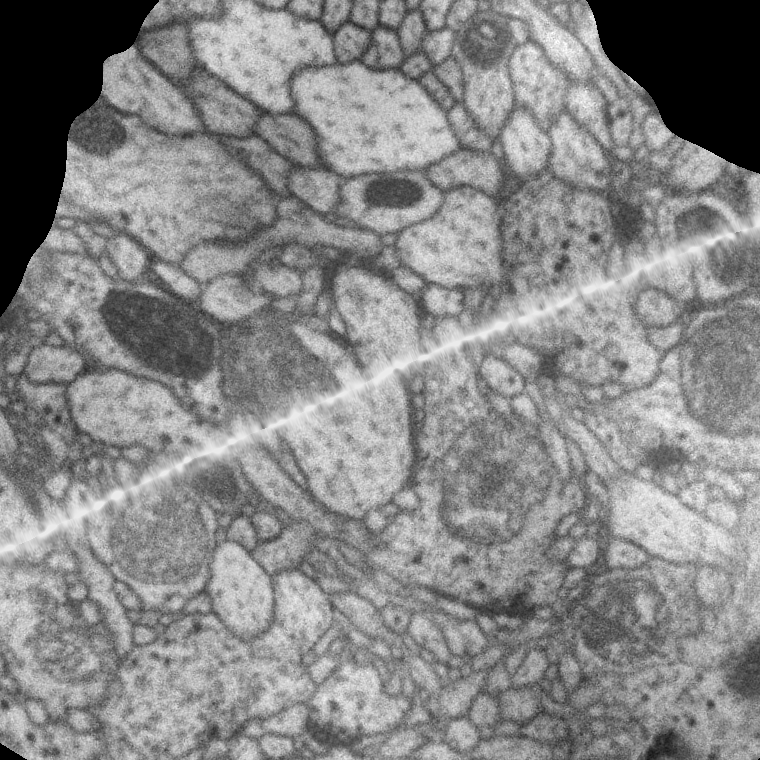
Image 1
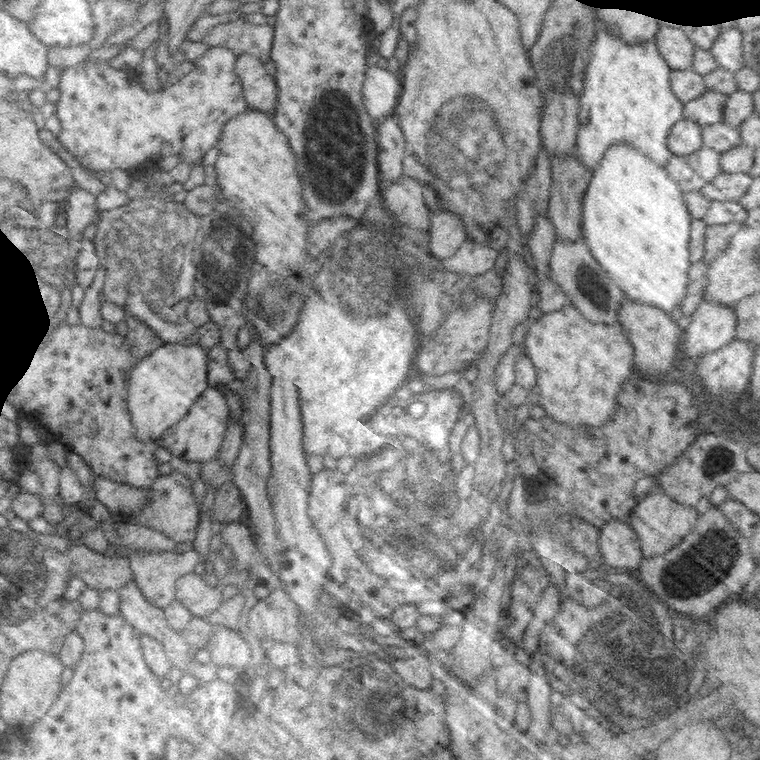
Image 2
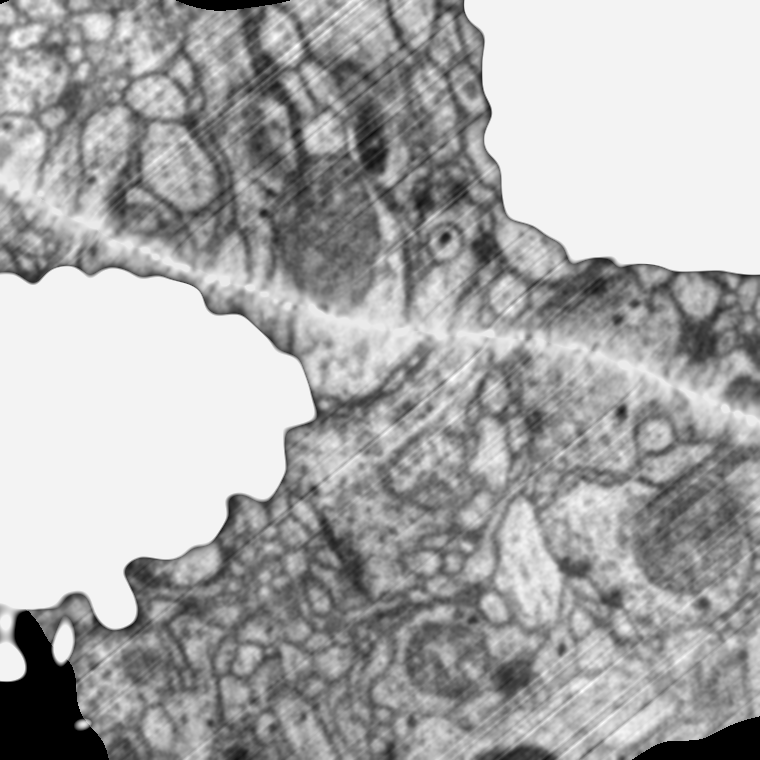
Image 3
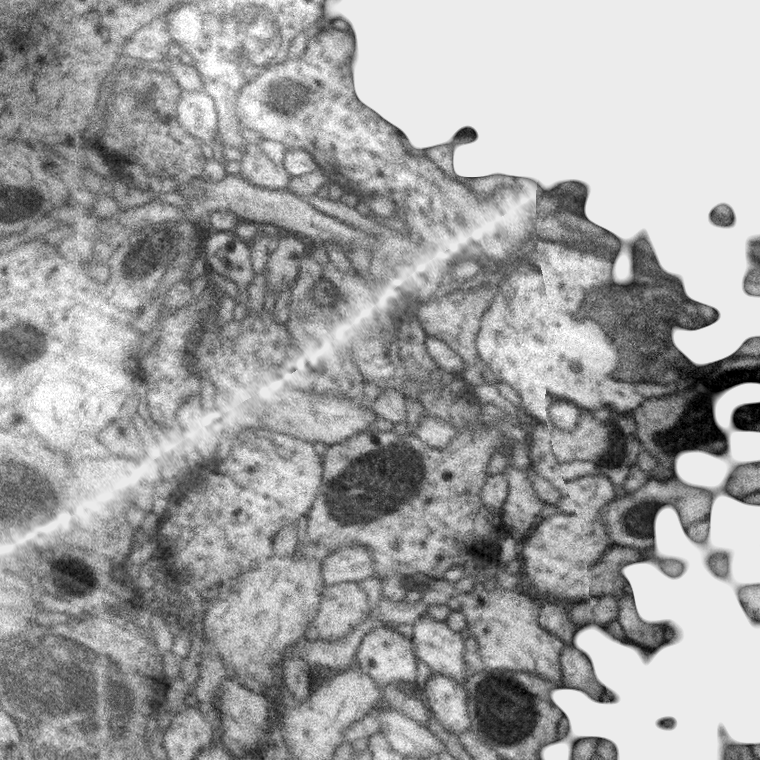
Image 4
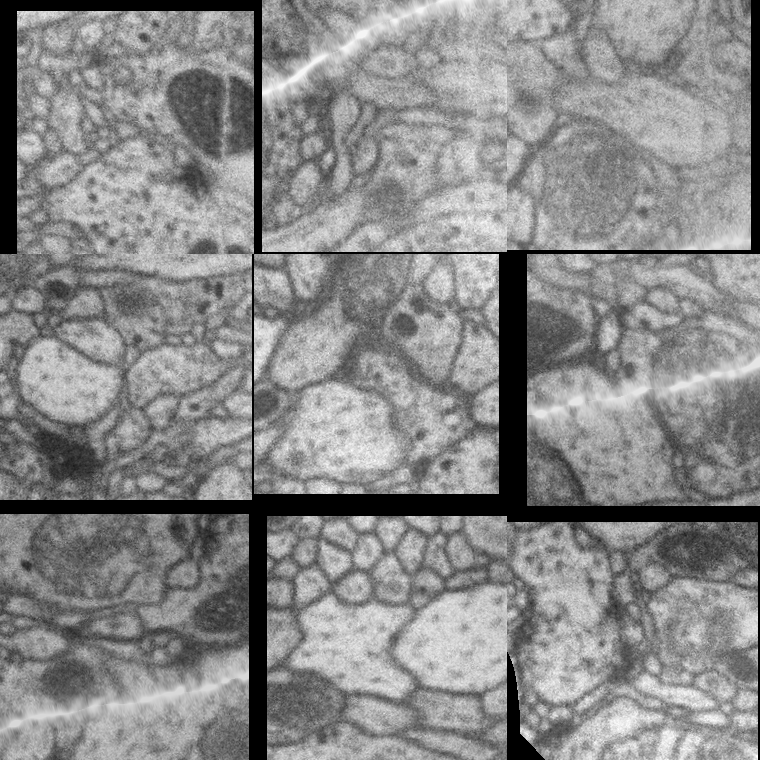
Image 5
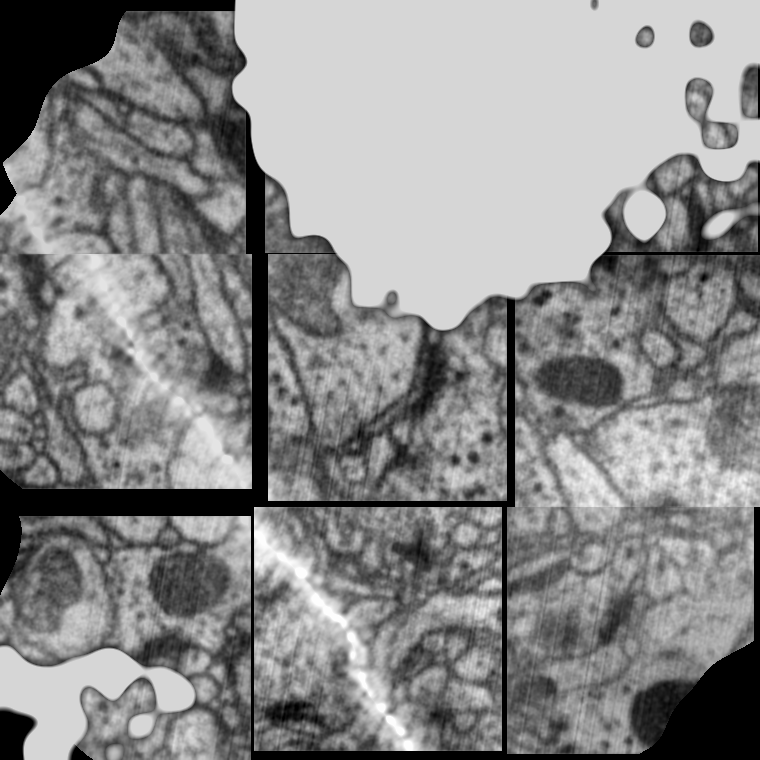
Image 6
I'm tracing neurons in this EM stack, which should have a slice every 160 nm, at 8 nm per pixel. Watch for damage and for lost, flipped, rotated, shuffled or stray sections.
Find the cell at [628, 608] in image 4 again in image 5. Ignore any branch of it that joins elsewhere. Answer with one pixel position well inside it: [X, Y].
[389, 583]

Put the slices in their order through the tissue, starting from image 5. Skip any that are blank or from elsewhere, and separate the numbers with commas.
5, 2, 1, 3, 6, 4

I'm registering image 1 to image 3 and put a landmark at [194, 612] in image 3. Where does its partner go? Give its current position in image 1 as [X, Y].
[401, 743]

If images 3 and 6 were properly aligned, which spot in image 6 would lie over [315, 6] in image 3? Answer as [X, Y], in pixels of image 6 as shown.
[193, 102]

